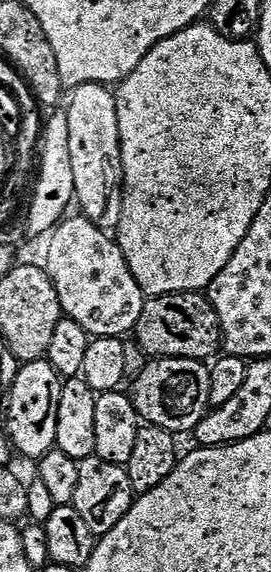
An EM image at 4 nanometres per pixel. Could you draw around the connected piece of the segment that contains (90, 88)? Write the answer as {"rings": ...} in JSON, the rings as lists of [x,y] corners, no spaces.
{"rings":[[[85,83],[73,88],[70,109],[65,110],[68,119],[68,146],[71,150],[72,170],[75,178],[74,198],[82,206],[81,214],[110,233],[117,228],[122,216],[122,150],[120,149],[120,125],[118,124],[118,100],[115,92],[105,83]]]}

